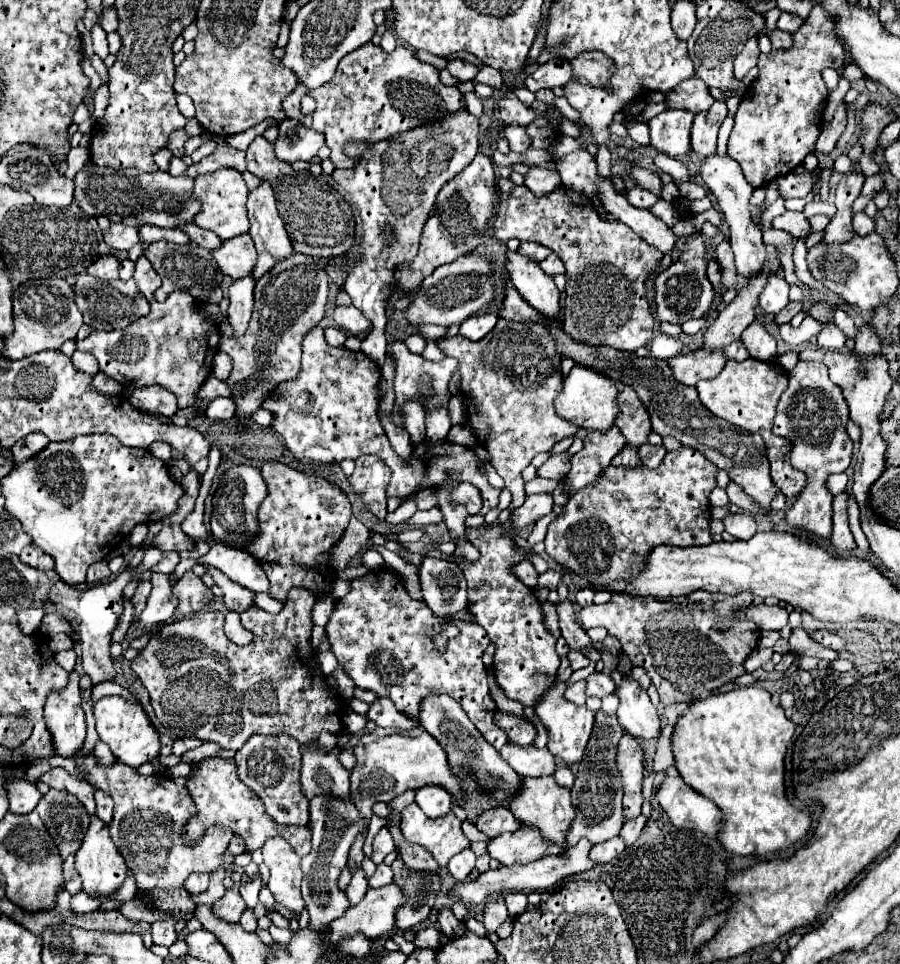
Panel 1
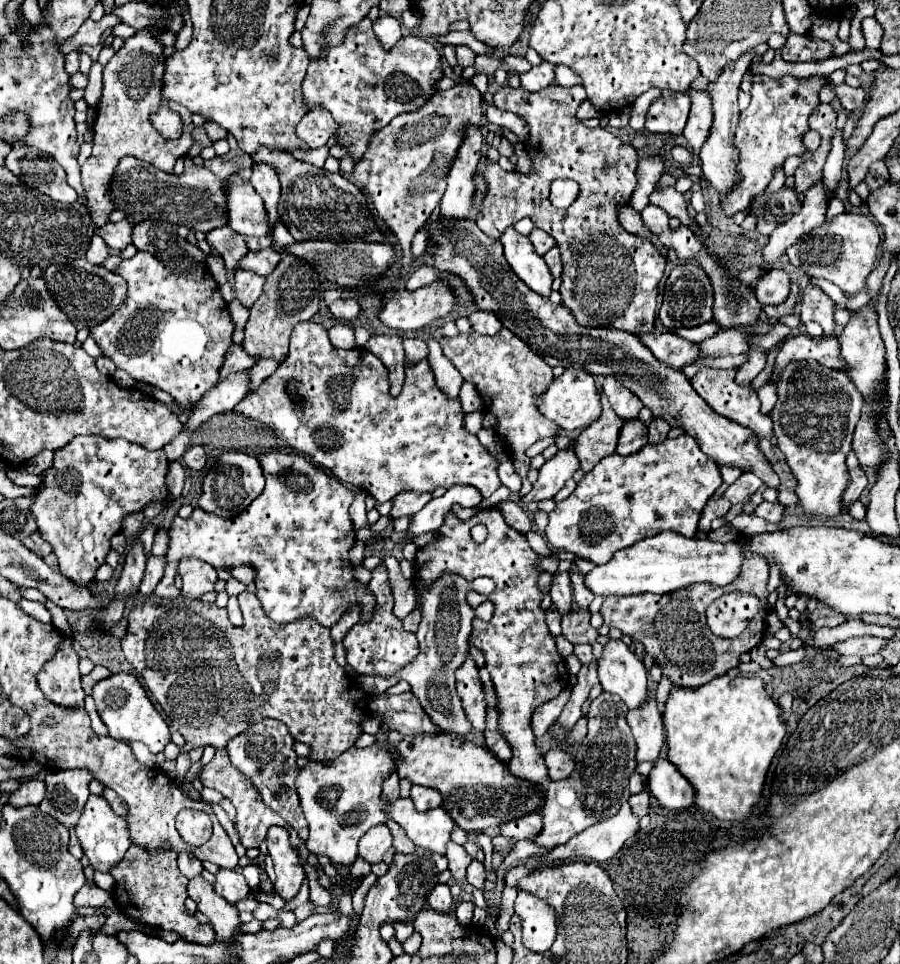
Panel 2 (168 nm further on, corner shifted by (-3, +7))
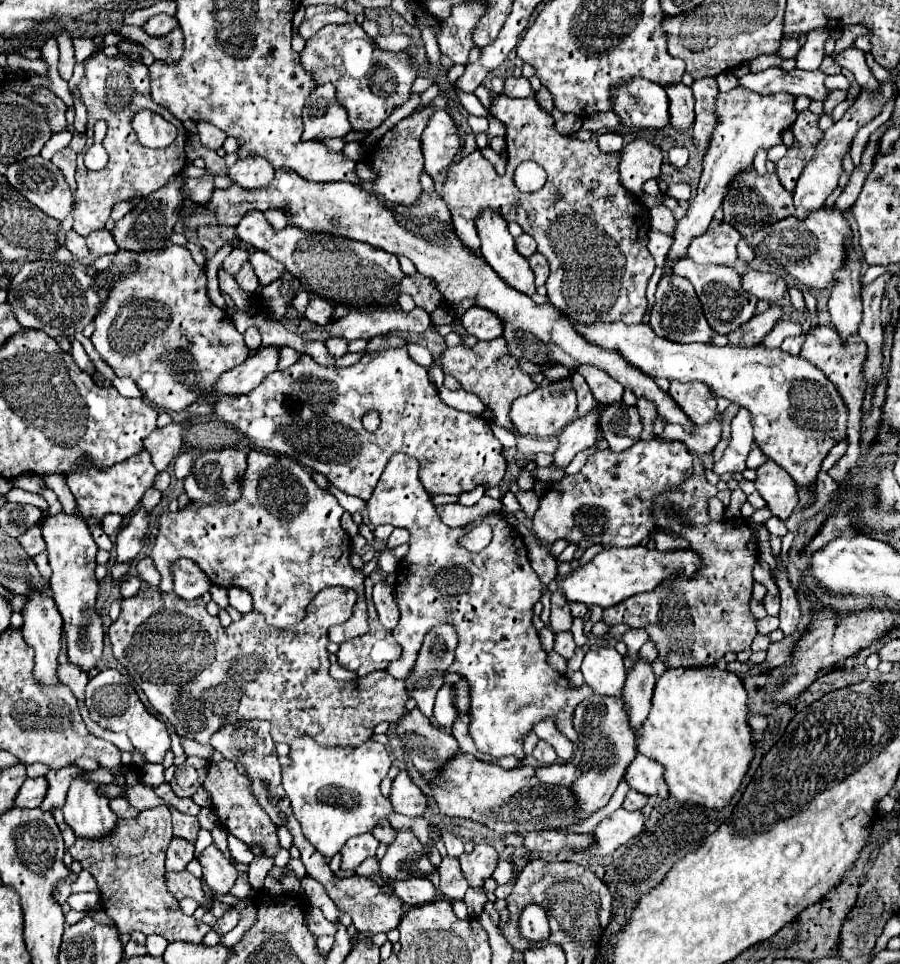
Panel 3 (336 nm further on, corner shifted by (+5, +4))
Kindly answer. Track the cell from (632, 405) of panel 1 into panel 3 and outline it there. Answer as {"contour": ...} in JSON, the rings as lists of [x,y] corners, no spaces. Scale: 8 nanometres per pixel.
{"contour":[[[579,364],[577,372],[581,372],[581,376],[585,378],[585,382],[589,384],[593,396],[601,402],[601,404],[613,404],[619,402],[623,398],[623,386],[617,384],[617,380],[613,380],[605,370],[601,368],[593,368],[589,364]]]}

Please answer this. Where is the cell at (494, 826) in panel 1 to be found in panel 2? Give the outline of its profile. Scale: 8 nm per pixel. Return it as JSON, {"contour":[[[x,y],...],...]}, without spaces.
{"contour":[[[529,813],[529,817],[519,817],[517,821],[507,821],[501,825],[503,837],[515,839],[531,839],[541,831],[541,815]]]}

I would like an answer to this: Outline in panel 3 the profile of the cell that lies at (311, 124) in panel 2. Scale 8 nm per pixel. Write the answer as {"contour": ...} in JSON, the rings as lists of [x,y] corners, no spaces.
{"contour":[[[321,84],[311,92],[309,100],[305,102],[303,124],[305,124],[305,140],[347,136],[353,130],[347,120],[345,108],[337,104],[333,84]]]}

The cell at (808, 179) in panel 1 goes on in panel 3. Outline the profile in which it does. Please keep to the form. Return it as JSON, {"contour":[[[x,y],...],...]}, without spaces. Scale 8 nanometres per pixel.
{"contour":[[[809,110],[801,112],[791,128],[795,136],[795,144],[789,148],[789,152],[779,162],[775,162],[777,176],[789,192],[795,188],[797,178],[801,176],[805,164],[813,158],[815,146],[823,136],[817,120],[819,120],[817,114],[811,114]]]}

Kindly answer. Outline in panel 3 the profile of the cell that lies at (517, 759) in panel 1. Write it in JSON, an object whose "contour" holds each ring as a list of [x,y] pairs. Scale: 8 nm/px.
{"contour":[[[571,762],[567,764],[551,764],[551,766],[539,766],[537,768],[537,778],[543,784],[561,784],[561,786],[571,786],[573,780],[581,776],[581,770],[573,766]]]}

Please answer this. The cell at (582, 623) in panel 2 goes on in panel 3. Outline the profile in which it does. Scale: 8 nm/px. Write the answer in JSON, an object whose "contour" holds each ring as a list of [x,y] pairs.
{"contour":[[[555,590],[551,592],[551,624],[549,628],[553,632],[563,632],[563,630],[571,630],[571,612],[569,612],[569,604],[565,600],[565,596]]]}

